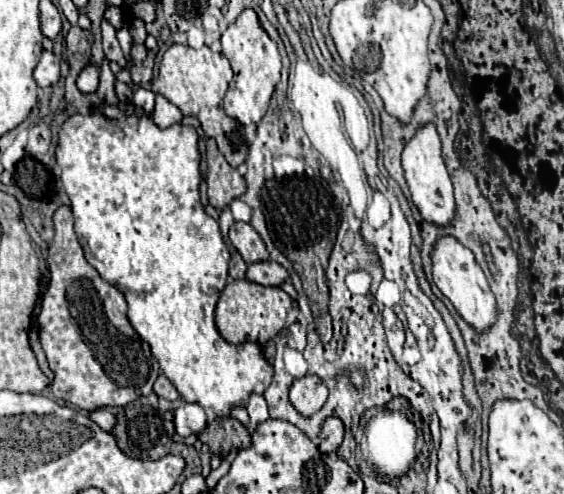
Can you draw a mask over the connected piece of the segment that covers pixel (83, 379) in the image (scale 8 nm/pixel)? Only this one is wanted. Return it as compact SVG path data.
M61 206L53 214L53 224L55 224L55 238L49 246L49 258L47 258L51 282L43 296L41 312L37 318L39 340L47 354L49 368L55 374L53 382L49 384L53 396L91 412L101 406L125 406L137 400L139 396L151 394L153 382L159 376L159 364L149 350L147 352L143 350L143 340L129 324L127 302L123 294L115 286L105 282L99 276L99 272L85 260L83 248L77 242L77 236L73 230L73 214L69 206Z

